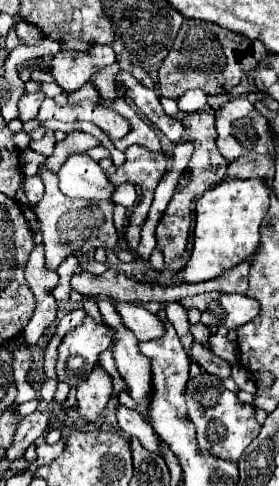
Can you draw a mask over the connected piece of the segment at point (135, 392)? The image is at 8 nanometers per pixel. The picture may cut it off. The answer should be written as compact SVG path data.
M98 299L96 301L102 321L114 331L114 345L112 345L112 355L118 367L120 377L128 383L130 387L130 397L138 403L142 417L146 415L146 407L150 407L150 361L138 353L138 339L134 333L130 333L124 325L122 319L116 313L116 305L108 299Z

